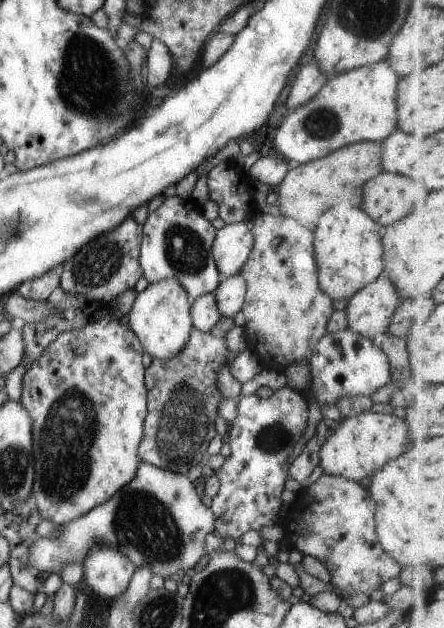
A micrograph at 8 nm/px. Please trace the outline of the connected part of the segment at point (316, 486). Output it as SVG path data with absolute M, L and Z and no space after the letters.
M323 473L315 483L304 487L296 499L289 505L287 515L279 517L287 541L295 545L294 555L302 553L311 555L320 561L329 571L332 591L341 600L358 593L365 593L369 597L375 589L380 588L389 578L397 578L403 567L399 565L379 543L375 521L376 503L370 493L358 482L346 480L341 476Z

